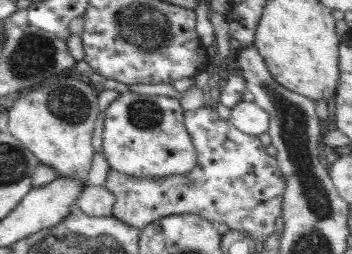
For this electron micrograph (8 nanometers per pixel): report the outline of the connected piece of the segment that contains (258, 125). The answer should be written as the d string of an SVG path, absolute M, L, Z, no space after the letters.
M242 100L238 105L231 107L228 121L242 133L247 133L251 136L268 133L268 113L256 103L250 102L250 100Z

